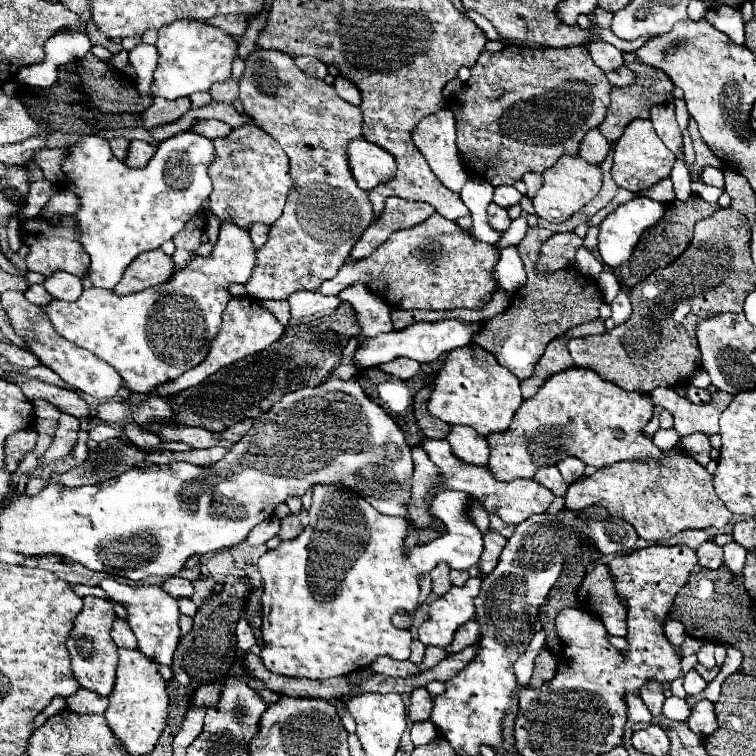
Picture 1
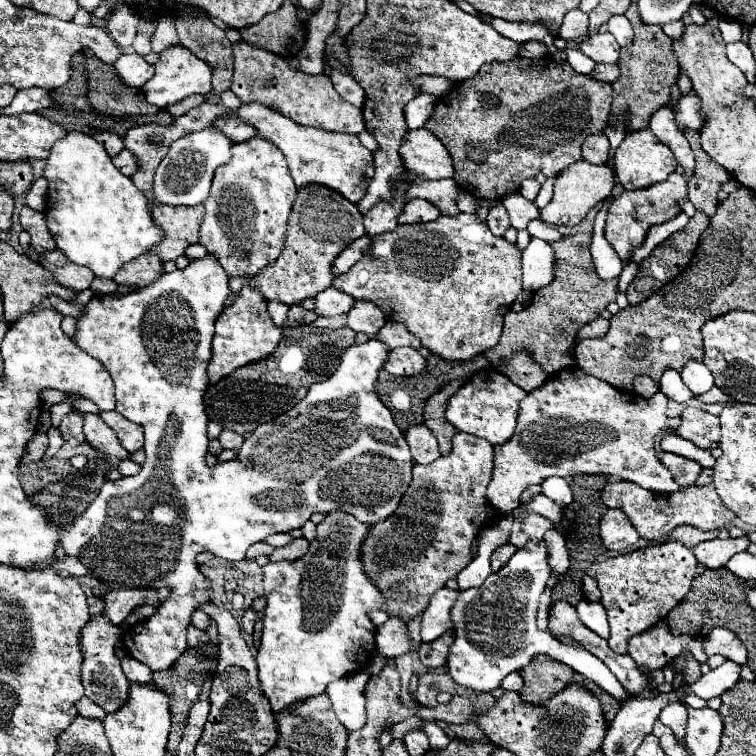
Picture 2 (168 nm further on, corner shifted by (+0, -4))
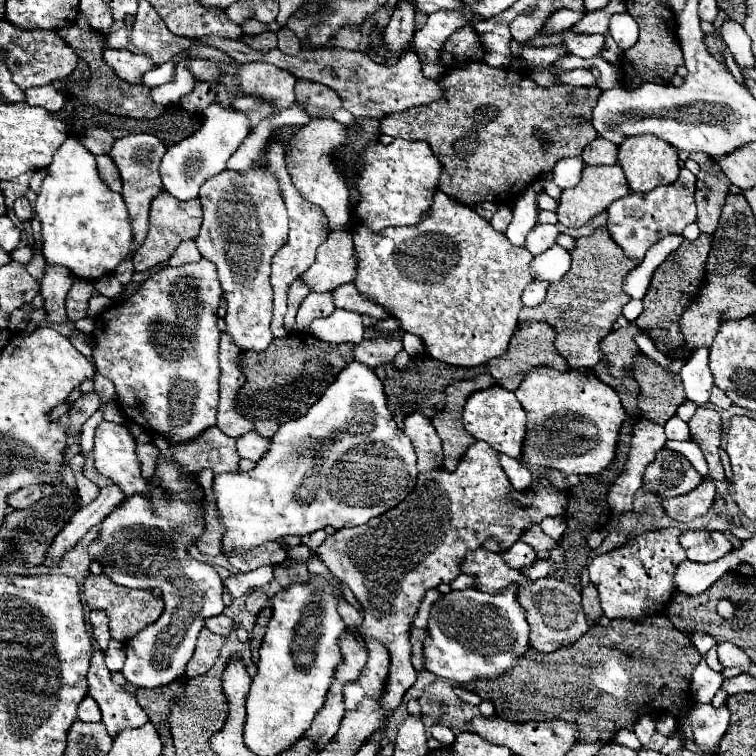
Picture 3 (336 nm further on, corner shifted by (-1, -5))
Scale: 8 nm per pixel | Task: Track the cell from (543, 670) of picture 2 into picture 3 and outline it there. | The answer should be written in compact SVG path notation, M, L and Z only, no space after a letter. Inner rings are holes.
M654 615L654 617L646 617L644 621L632 621L632 619L614 619L610 621L610 625L602 627L602 625L592 625L588 629L588 633L576 641L574 645L568 645L568 647L562 647L554 653L538 653L536 649L528 649L528 653L524 653L524 657L520 657L520 661L508 669L508 673L504 673L504 677L496 677L496 681L476 681L474 683L474 693L480 695L482 701L490 699L494 703L494 713L502 719L508 719L512 723L528 723L528 721L554 721L554 719L560 719L560 721L568 721L568 723L576 723L578 725L578 731L580 731L580 737L578 741L582 743L596 743L596 741L612 741L612 737L616 735L616 729L634 729L634 723L642 717L642 715L652 715L652 717L658 717L660 713L670 713L674 715L676 719L676 729L684 735L686 743L684 743L684 749L690 749L690 751L696 751L700 755L700 749L696 749L696 743L692 741L692 727L688 725L688 709L692 709L692 705L696 705L692 693L690 693L690 679L692 679L692 671L696 669L696 665L700 663L702 655L692 647L690 639L686 633L678 631L672 621L666 617L666 615Z

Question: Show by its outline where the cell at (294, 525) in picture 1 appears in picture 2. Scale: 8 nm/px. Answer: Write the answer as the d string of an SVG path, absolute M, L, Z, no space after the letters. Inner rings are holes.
M305 536L301 538L293 538L291 544L285 544L281 548L275 548L275 552L269 556L271 562L279 562L279 560L297 560L307 552L309 540Z

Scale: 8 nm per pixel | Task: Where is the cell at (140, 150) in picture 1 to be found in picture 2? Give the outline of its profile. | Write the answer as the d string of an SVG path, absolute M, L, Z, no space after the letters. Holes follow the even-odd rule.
M127 150L119 152L119 154L113 158L113 164L115 164L115 168L117 168L121 174L125 174L125 176L133 176L133 174L137 172L137 160L135 160L135 156L131 156L131 152L127 152Z

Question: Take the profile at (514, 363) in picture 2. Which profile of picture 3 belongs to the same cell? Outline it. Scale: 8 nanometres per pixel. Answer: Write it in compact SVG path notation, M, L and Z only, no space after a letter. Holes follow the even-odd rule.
M538 321L518 323L506 353L488 361L488 369L490 369L492 377L496 377L496 383L508 391L516 391L520 381L524 379L524 375L538 365L548 365L558 371L568 369L568 363L564 361L564 357L560 357L560 353L554 347L554 339L556 339L556 331L548 323L538 323Z

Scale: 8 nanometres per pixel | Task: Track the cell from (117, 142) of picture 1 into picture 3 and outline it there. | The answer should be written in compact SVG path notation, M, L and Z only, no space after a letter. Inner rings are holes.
M88 129L82 137L80 137L80 143L86 145L86 149L92 153L92 155L104 155L110 151L112 143L114 143L114 135L106 129Z

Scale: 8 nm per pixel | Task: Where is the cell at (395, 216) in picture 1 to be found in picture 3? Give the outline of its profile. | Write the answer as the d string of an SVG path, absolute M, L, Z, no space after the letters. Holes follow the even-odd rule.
M332 231L328 239L320 245L314 265L302 275L310 291L326 293L354 281L356 261L352 253L352 235L348 231Z

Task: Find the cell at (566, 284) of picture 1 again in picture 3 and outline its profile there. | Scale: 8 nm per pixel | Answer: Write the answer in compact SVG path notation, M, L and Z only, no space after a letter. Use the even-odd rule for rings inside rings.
M606 227L596 229L590 237L580 237L572 255L572 269L556 283L550 285L546 299L536 307L522 307L520 321L546 321L558 333L556 349L566 357L572 369L594 367L602 359L600 341L612 333L622 307L630 295L622 289L624 277L642 261L624 257L624 251L612 241Z

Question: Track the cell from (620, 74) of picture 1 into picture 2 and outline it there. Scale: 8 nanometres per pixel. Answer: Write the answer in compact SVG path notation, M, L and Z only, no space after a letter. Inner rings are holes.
M597 64L595 70L591 72L591 76L595 76L601 82L613 84L615 80L619 80L619 68L613 66L613 64Z

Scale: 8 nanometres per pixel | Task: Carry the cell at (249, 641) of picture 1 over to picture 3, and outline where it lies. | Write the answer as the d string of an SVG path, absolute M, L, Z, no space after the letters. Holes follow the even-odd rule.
M252 591L250 595L248 595L248 599L246 599L246 607L248 607L248 611L256 617L258 615L258 611L264 607L264 603L268 601L268 597L266 597L266 593L264 591Z

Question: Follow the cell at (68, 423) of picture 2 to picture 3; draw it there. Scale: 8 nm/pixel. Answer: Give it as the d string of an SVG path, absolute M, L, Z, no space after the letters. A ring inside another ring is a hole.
M90 391L84 393L70 409L70 423L68 423L68 433L78 433L82 429L82 425L86 423L86 419L96 413L100 409L100 393L98 391Z

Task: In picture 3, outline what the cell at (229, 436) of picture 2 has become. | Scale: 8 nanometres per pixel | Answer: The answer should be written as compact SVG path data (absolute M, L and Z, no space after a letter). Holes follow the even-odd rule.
M250 431L238 439L238 455L242 459L250 459L254 463L260 461L268 453L268 447L270 447L270 439L264 439L254 431Z

